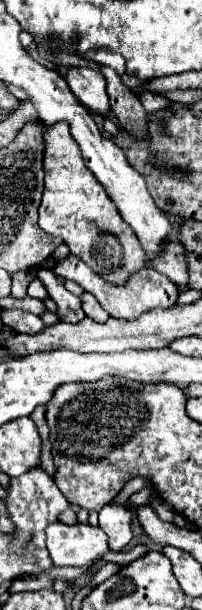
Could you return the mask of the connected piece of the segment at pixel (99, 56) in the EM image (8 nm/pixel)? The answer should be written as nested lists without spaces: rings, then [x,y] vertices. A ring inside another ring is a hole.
[[[95,50],[95,52],[87,54],[87,58],[89,58],[89,60],[95,60],[95,62],[99,62],[99,64],[103,64],[103,66],[109,66],[109,68],[113,68],[113,70],[115,70],[119,76],[123,76],[123,72],[125,72],[125,62],[123,62],[121,54],[107,52],[107,50]]]

